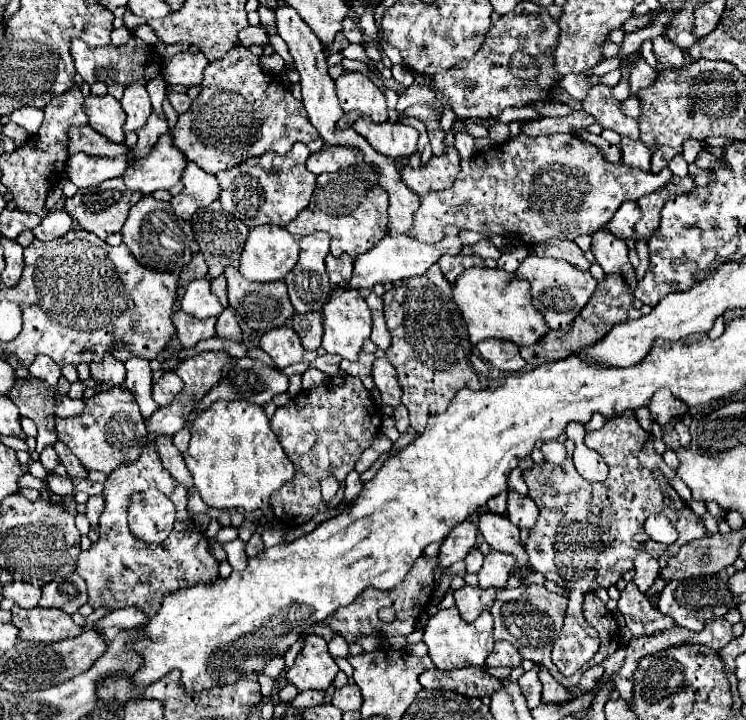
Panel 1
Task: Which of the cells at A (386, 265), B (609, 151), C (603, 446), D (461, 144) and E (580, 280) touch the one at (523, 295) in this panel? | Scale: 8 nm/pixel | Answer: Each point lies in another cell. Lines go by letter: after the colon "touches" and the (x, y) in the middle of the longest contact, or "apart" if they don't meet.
A: apart
B: apart
C: apart
D: apart
E: touches (531, 299)

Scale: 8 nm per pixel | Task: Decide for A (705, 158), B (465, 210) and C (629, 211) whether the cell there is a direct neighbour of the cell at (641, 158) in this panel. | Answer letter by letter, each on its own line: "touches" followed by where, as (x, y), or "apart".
A: apart
B: touches (635, 167)
C: apart

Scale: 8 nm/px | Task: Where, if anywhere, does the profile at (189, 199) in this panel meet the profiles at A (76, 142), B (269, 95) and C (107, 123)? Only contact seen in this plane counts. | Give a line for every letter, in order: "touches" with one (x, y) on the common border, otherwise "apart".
A: apart
B: touches (201, 167)
C: apart

